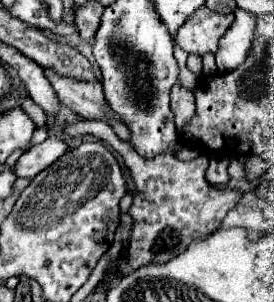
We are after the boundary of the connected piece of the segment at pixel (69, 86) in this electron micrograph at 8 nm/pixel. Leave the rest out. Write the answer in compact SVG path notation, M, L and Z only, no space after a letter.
M43 68L43 70L61 104L69 106L73 112L85 118L93 120L101 120L105 116L115 118L115 112L111 112L111 108L107 108L107 102L103 100L101 92L103 88L99 82L81 82L73 78L63 78L53 68Z

